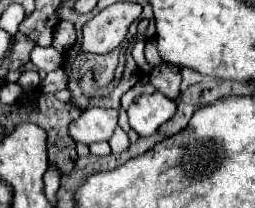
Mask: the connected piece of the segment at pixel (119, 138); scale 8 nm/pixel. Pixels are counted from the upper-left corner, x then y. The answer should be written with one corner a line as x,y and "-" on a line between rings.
117,129
115,135
109,139
109,145
111,145
111,151
113,153
123,153
127,147
129,147
129,137
123,129

